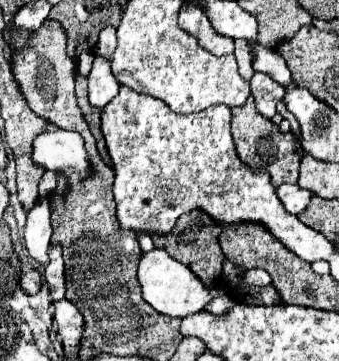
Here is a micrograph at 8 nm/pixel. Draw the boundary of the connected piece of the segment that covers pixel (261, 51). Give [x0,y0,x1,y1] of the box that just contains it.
[254,44,290,86]

